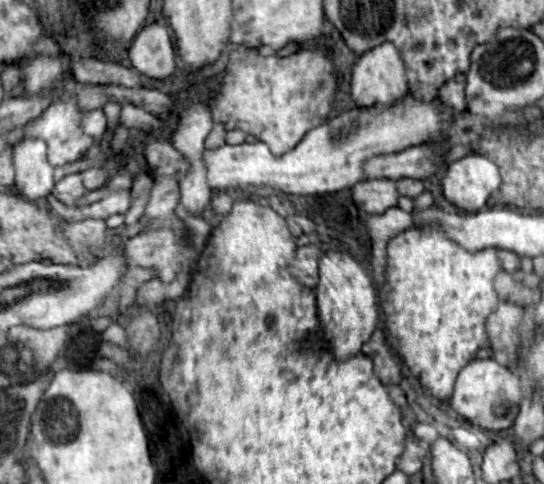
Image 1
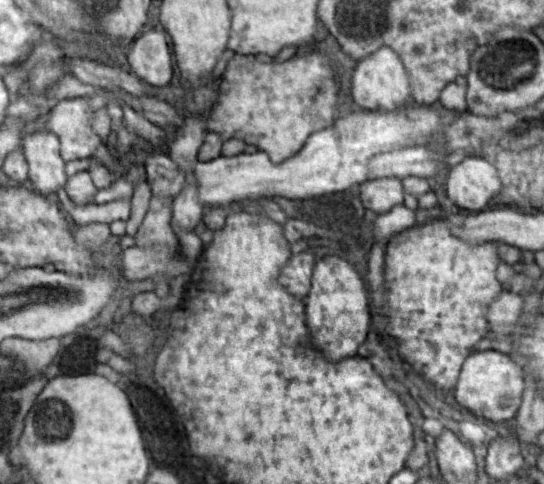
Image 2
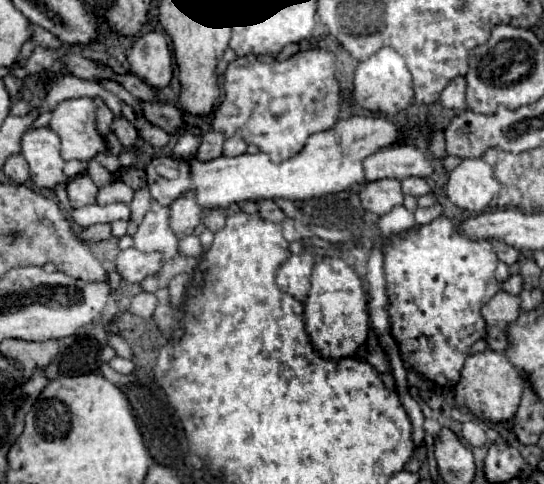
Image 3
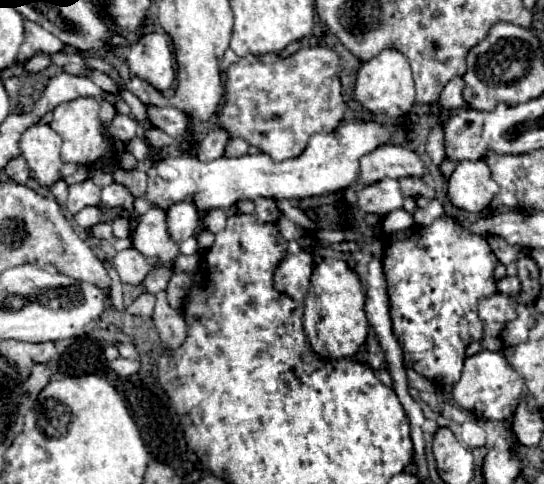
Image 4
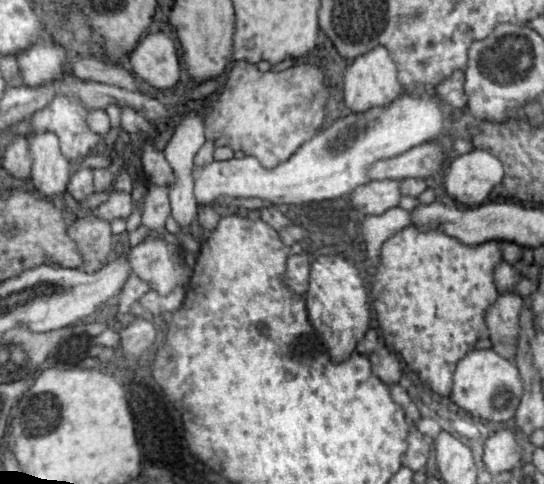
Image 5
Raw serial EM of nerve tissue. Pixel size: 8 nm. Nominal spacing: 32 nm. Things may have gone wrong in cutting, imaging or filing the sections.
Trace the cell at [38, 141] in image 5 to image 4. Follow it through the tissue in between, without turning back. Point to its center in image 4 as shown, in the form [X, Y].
[40, 146]

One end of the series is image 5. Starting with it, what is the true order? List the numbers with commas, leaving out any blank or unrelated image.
5, 1, 2, 3, 4

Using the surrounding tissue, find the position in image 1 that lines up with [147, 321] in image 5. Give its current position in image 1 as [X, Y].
[150, 313]

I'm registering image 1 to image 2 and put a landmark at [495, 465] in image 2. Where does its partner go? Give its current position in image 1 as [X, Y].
[491, 474]

